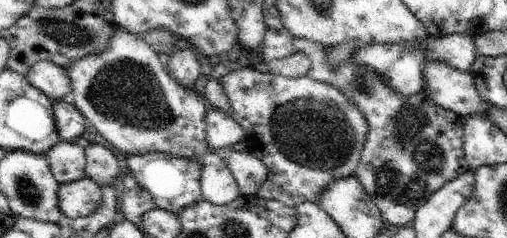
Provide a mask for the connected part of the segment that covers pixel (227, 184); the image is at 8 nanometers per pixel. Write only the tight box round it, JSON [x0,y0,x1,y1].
[66,26,241,205]

